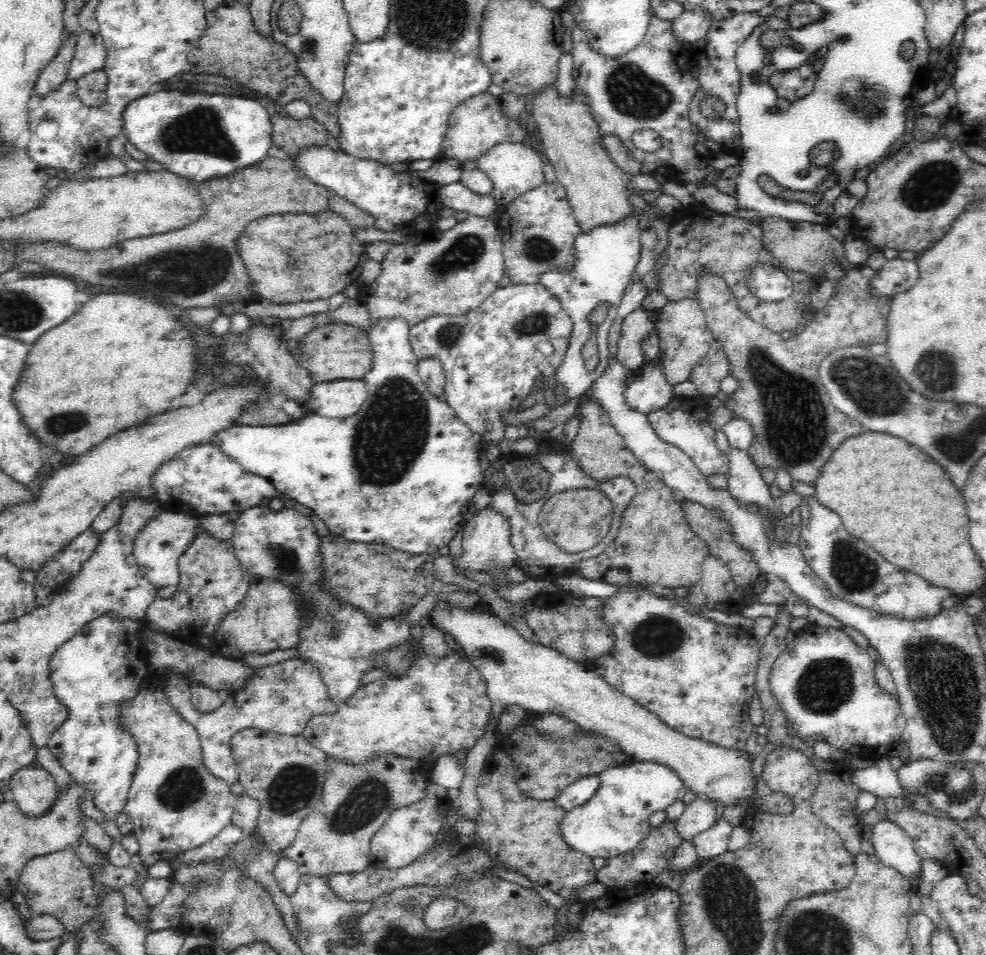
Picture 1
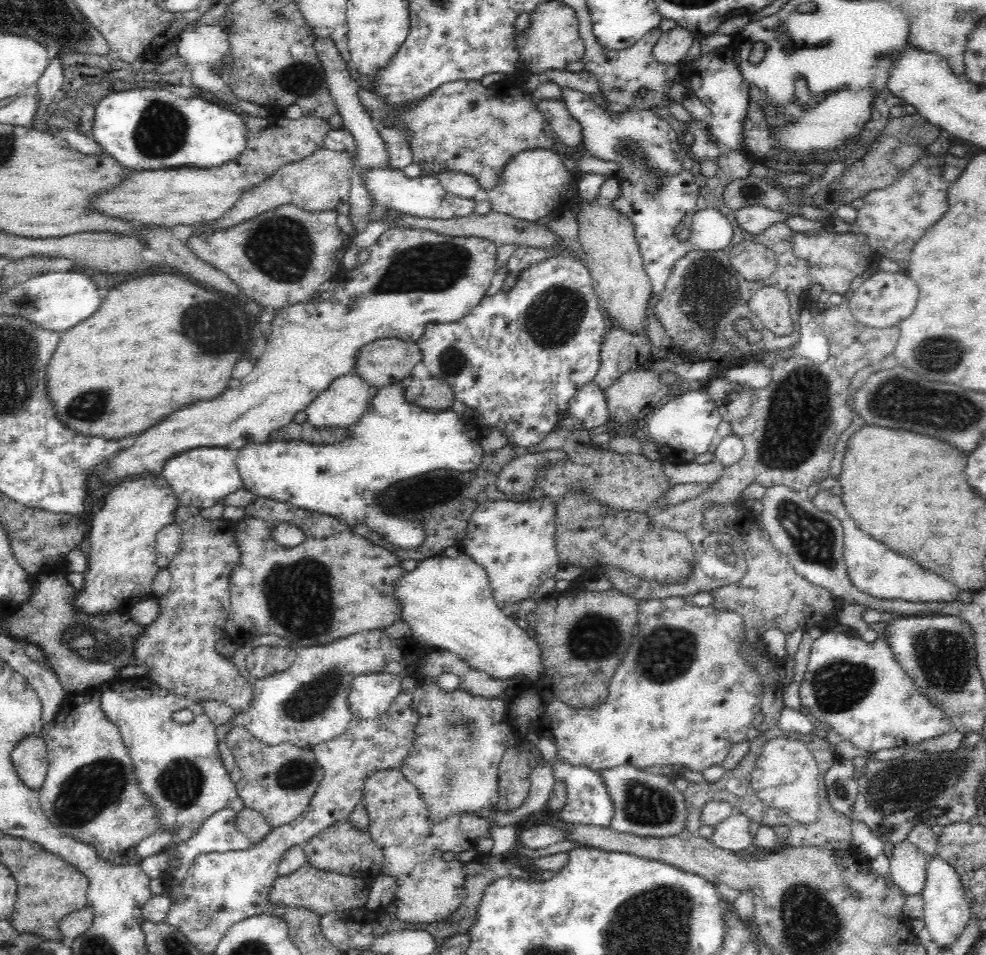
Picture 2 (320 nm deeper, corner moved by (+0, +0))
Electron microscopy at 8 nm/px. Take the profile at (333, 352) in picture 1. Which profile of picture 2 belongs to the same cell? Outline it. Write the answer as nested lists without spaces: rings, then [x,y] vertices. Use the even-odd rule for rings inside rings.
[[[384,338],[361,347],[355,362],[355,374],[370,386],[385,386],[407,381],[414,366],[423,360],[416,341]]]

